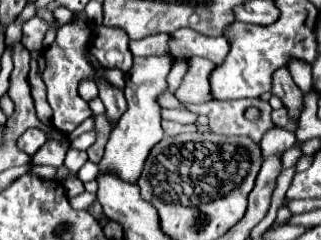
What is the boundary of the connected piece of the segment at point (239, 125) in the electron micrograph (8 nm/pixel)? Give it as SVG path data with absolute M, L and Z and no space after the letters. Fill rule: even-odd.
M247 98L247 100L213 100L205 104L183 104L187 110L205 114L209 118L209 128L215 134L235 134L235 136L249 136L255 142L259 142L265 132L271 128L271 106L267 102L261 102L259 98ZM247 108L259 108L257 120L247 120L245 110Z

